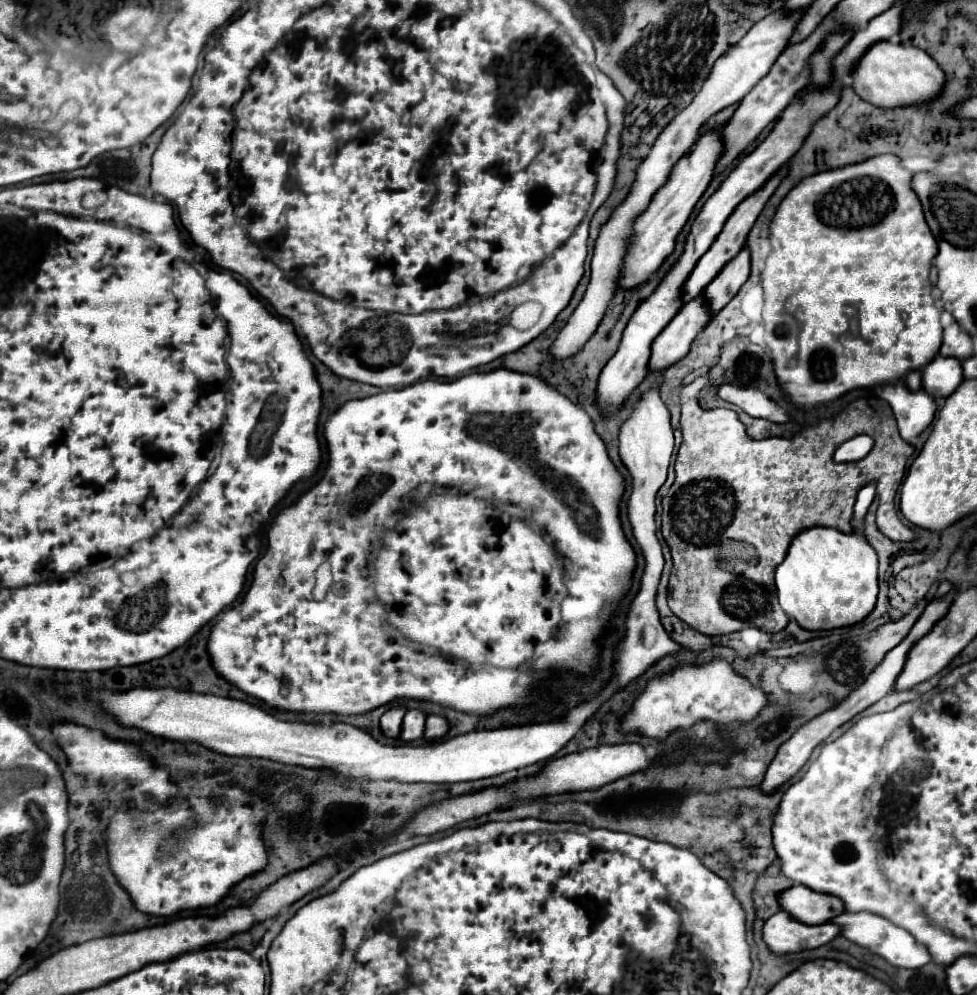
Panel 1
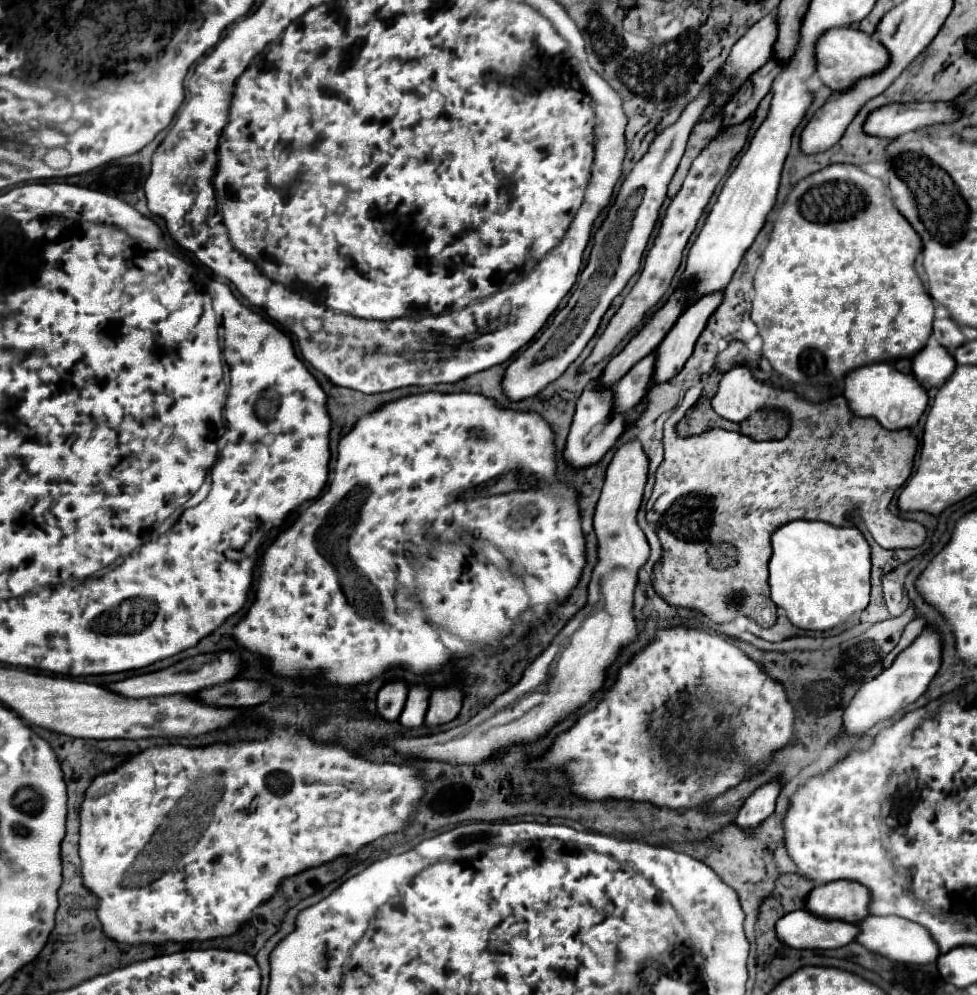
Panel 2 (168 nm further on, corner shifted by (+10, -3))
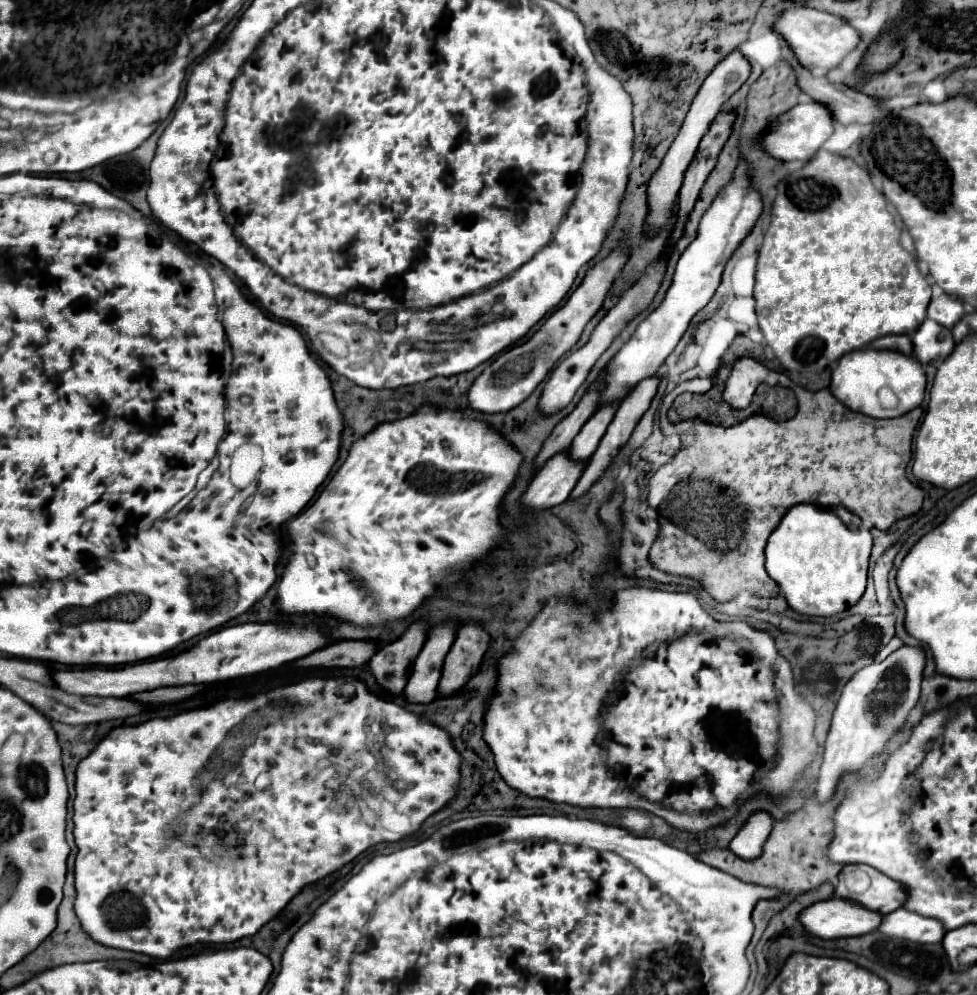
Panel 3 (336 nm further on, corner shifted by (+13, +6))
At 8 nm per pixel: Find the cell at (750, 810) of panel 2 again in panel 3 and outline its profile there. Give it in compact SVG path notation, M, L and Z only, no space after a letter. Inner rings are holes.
M754 812L746 826L730 842L730 850L744 860L756 860L762 854L764 842L772 832L772 818L766 812Z

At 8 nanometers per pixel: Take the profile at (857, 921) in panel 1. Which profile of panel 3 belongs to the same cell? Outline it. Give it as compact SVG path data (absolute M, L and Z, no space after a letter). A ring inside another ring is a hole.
M906 908L894 910L892 914L886 914L880 928L880 932L888 936L896 936L902 940L918 942L918 944L936 944L942 942L946 930L944 924L936 918L926 918L916 912L910 912Z

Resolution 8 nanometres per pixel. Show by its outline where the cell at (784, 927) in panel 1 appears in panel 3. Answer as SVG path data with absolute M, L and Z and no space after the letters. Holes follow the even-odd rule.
M830 898L806 908L800 922L820 938L844 938L874 932L880 926L880 918L880 912L862 908L854 900Z

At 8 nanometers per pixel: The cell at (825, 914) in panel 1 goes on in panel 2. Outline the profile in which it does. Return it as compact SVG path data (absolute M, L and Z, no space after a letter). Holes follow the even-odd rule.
M833 881L821 887L815 887L807 895L805 909L823 919L837 919L845 923L859 923L867 917L869 891L857 883Z

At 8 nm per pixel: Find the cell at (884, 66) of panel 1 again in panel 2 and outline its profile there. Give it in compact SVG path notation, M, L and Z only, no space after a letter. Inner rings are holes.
M851 27L829 29L817 43L817 75L833 91L847 91L855 79L863 79L863 75L875 75L875 71L887 67L887 59L887 49L879 41Z

